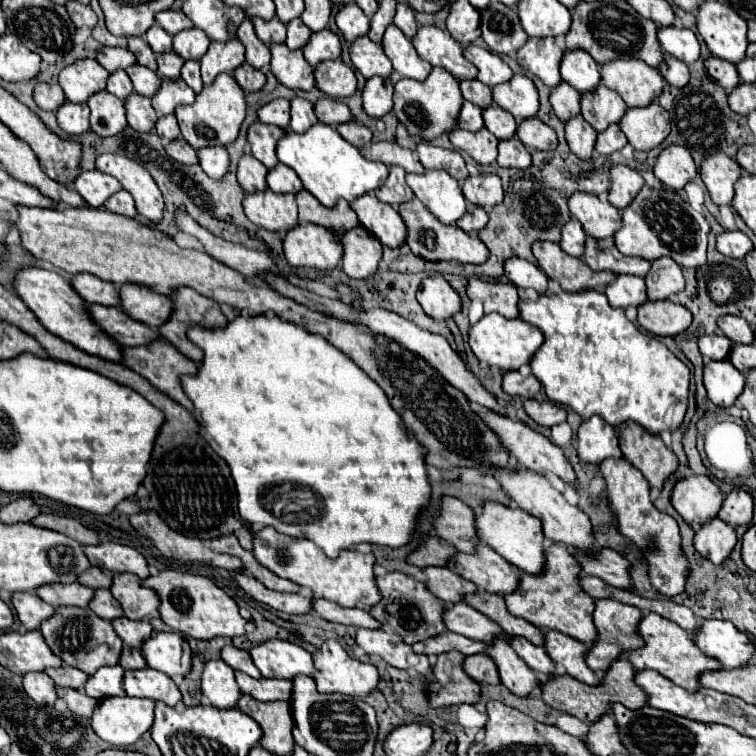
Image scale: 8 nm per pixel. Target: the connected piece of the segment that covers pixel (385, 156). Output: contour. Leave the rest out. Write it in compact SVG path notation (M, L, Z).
M374 142L374 144L366 144L362 148L362 156L368 160L376 160L390 166L402 166L406 172L414 172L414 174L422 174L424 166L416 160L412 150L406 150L402 146L398 146L396 142Z

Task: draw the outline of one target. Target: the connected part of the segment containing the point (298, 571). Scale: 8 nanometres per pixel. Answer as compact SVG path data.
M262 528L254 534L254 558L272 570L276 576L288 578L300 586L310 588L316 596L324 600L332 600L342 606L370 608L380 600L376 582L374 582L374 554L362 554L358 550L342 550L338 558L326 558L314 542L308 538L292 538L286 534L278 534L274 528Z

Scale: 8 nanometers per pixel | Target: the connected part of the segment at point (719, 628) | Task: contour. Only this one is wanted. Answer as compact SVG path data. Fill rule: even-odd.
M700 620L692 640L700 652L708 654L724 668L744 666L754 654L754 646L746 634L736 630L736 626L726 620Z

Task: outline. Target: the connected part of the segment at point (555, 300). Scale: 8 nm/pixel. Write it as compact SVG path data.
M586 290L586 292L560 292L556 296L542 294L538 300L520 300L520 316L524 322L536 326L544 334L544 344L532 356L530 366L532 374L544 386L544 392L554 404L570 406L582 420L592 416L600 416L612 428L620 428L620 424L636 422L650 434L658 436L664 430L678 430L684 422L684 414L688 408L688 386L690 386L690 370L688 366L676 358L666 344L656 340L654 336L642 334L624 314L624 310L612 308L608 298L602 292Z

